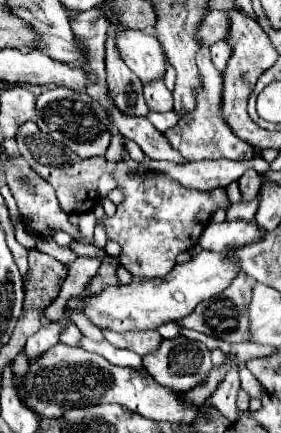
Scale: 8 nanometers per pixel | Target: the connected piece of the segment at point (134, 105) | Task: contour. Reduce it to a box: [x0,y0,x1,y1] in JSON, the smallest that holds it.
[105,25,149,117]

